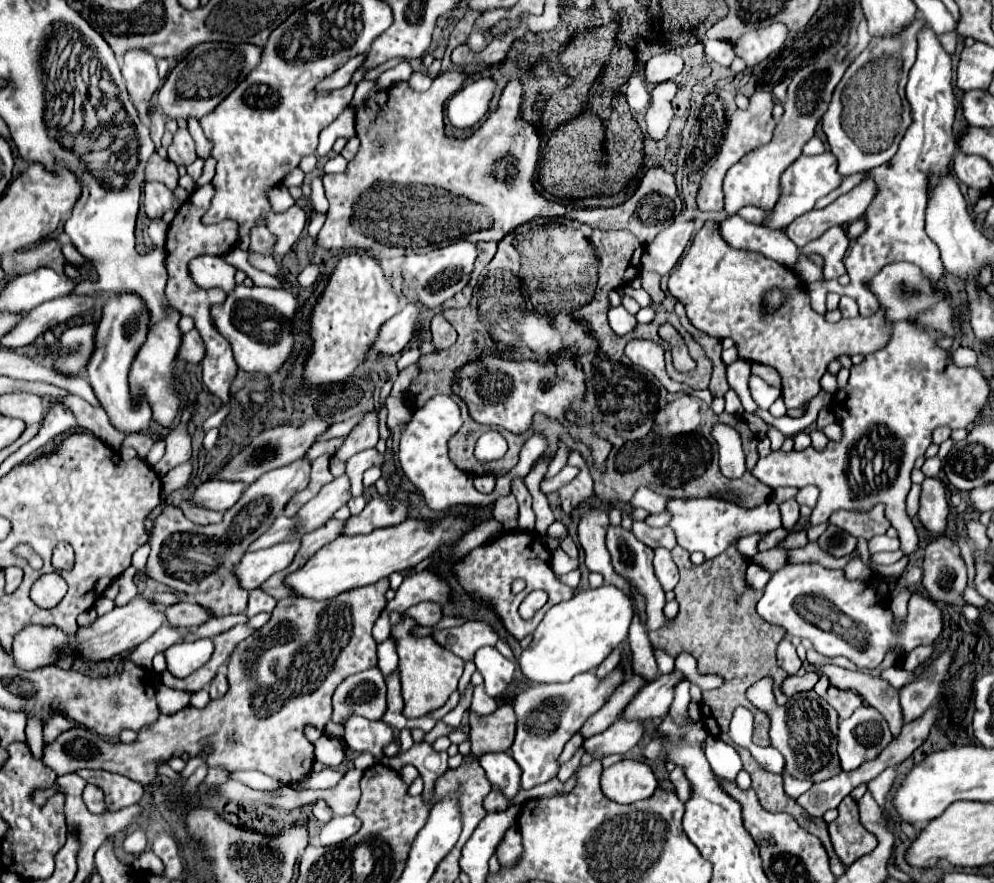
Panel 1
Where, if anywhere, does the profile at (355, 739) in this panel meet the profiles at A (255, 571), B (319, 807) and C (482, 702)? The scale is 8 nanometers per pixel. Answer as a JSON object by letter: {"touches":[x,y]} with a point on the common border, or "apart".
{"A":"apart","B":"apart","C":"apart"}

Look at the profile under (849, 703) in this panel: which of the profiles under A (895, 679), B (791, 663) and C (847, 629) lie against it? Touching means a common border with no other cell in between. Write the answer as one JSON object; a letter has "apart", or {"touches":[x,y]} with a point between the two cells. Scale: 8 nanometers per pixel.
{"A":"apart","B":"apart","C":"apart"}

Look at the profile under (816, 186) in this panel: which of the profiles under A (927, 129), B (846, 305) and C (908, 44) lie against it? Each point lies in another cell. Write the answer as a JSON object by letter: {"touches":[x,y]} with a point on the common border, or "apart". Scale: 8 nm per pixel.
{"A":{"touches":[827,193]},"B":"apart","C":{"touches":[837,162]}}

